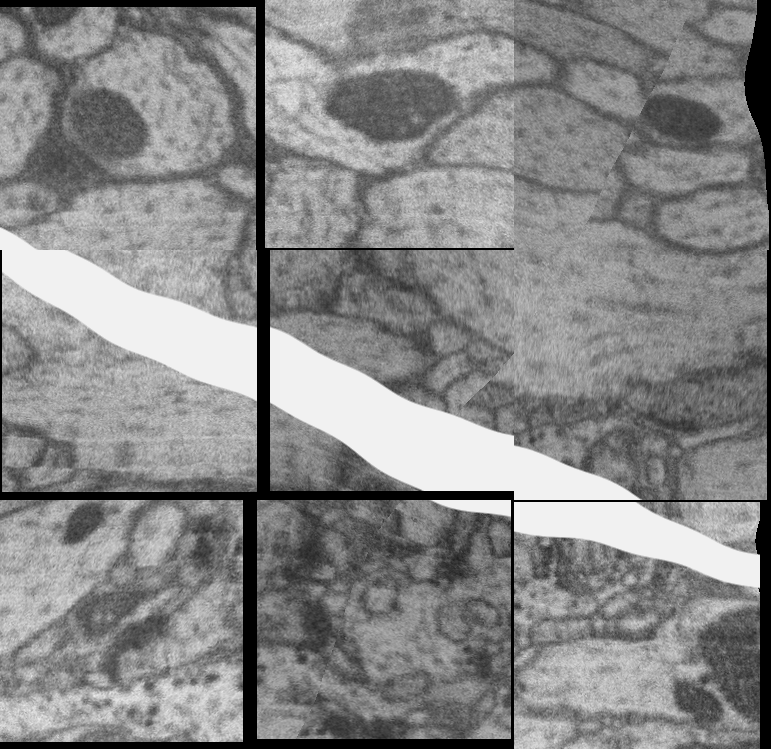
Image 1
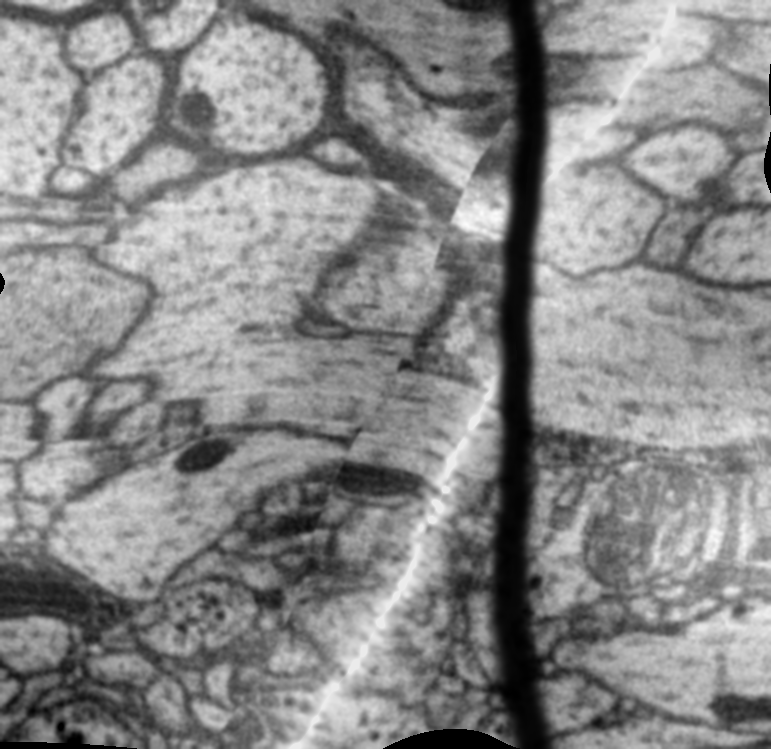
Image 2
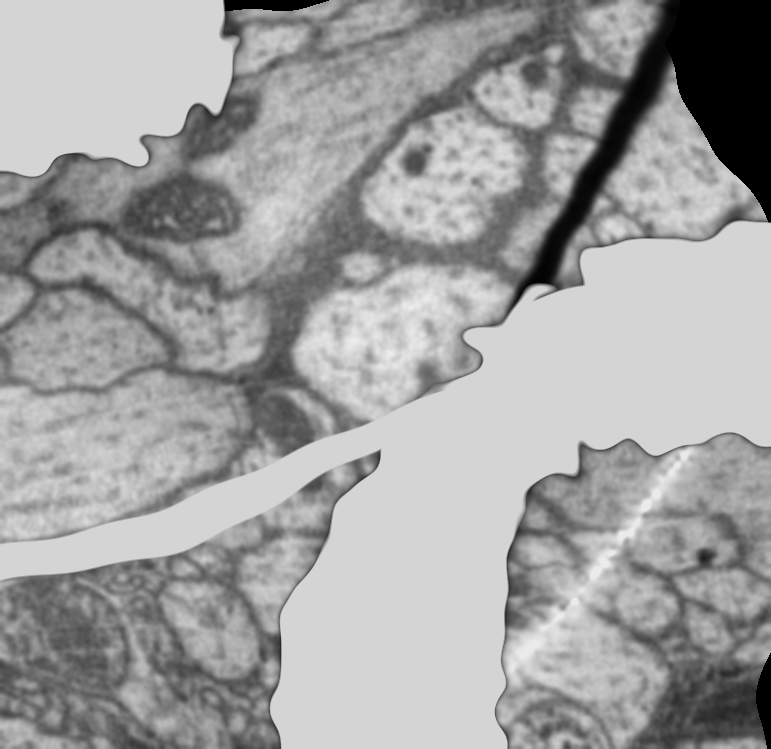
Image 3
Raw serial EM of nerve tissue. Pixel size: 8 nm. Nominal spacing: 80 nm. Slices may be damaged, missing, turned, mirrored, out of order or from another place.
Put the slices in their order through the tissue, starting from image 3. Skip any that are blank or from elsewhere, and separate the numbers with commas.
3, 2, 1

